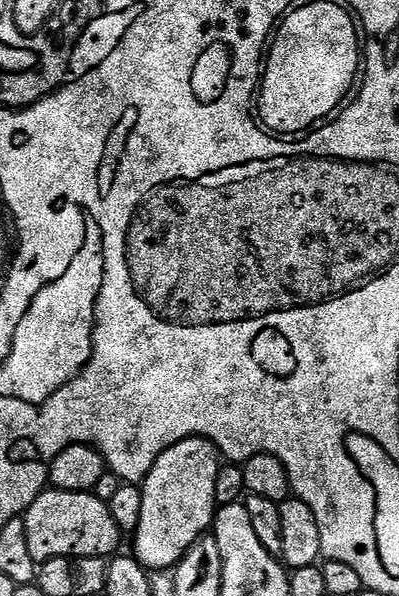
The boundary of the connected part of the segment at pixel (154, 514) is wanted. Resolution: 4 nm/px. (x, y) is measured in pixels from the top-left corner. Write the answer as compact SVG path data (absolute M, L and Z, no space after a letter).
M187 437L170 447L154 463L142 482L142 519L134 534L134 557L148 571L168 571L198 538L213 528L216 520L214 482L222 464L222 454L205 437Z

